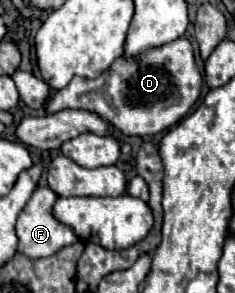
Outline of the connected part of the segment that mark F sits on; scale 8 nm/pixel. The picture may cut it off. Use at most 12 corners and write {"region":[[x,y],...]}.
{"region":[[38,186],[16,222],[18,252],[44,258],[78,242]]}

